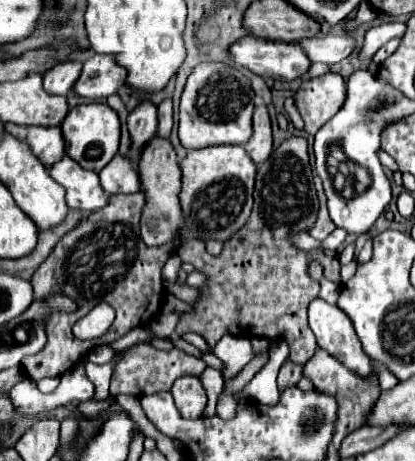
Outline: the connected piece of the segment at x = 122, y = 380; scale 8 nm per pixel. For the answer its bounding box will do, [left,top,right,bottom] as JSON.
[111,343,205,397]

